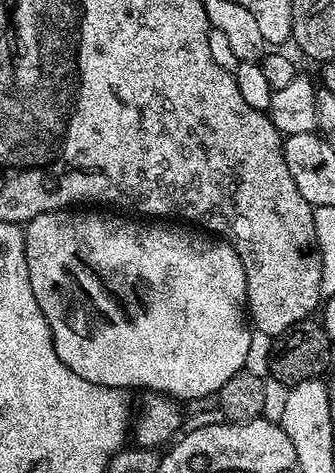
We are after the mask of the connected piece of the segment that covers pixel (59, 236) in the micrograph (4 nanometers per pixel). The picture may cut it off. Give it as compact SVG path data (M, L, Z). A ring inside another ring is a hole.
M62 210L48 212L39 214L39 218L30 220L23 228L31 294L35 294L35 302L39 302L39 310L47 318L47 326L53 339L53 349L59 356L59 362L63 362L63 366L67 366L67 370L79 374L79 378L83 378L87 382L102 384L108 388L126 390L141 388L140 390L159 392L174 397L181 402L197 400L200 396L212 397L223 386L223 382L227 382L229 376L233 376L245 368L247 350L250 349L252 331L250 321L247 319L247 305L245 303L247 278L239 254L232 244L224 239L210 238L192 227L182 226L177 222L154 222L149 218L136 220L126 218L121 214L104 216L101 212L104 211Z

